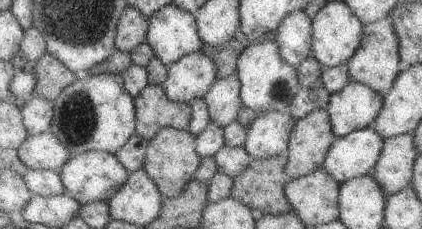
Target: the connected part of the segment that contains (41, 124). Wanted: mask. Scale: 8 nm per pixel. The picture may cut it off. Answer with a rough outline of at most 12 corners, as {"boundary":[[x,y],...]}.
{"boundary":[[33,95],[19,108],[27,135],[50,127],[53,104]]}

